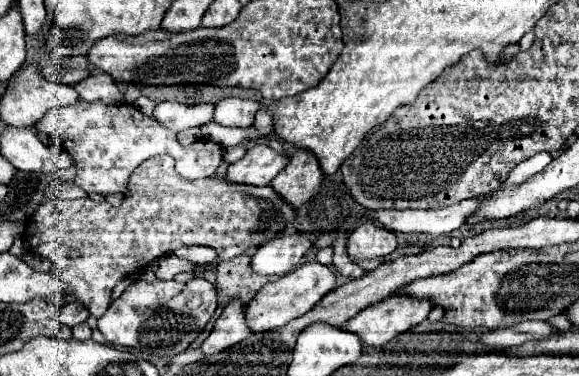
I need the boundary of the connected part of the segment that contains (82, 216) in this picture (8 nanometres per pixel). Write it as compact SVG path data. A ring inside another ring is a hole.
M158 155L140 163L130 181L128 181L128 195L122 201L122 207L112 207L108 203L94 203L92 199L50 199L38 207L38 211L30 217L26 227L24 239L32 247L36 255L48 257L54 263L54 271L66 283L66 301L72 297L82 301L90 315L102 317L110 305L110 293L114 285L136 269L144 269L154 259L160 259L182 245L208 245L216 249L220 261L234 259L242 253L252 253L256 247L266 243L272 237L278 237L290 223L298 219L298 213L292 205L284 203L284 199L268 185L268 187L254 187L242 183L230 183L228 179L198 179L186 181L174 171L174 159L168 155ZM78 249L80 257L70 259L68 251Z

